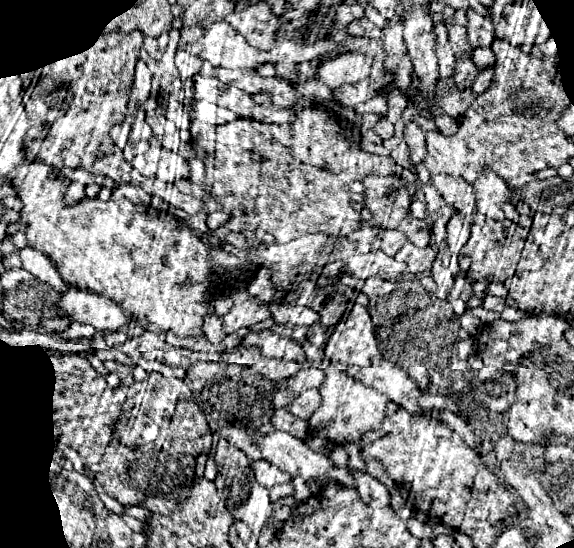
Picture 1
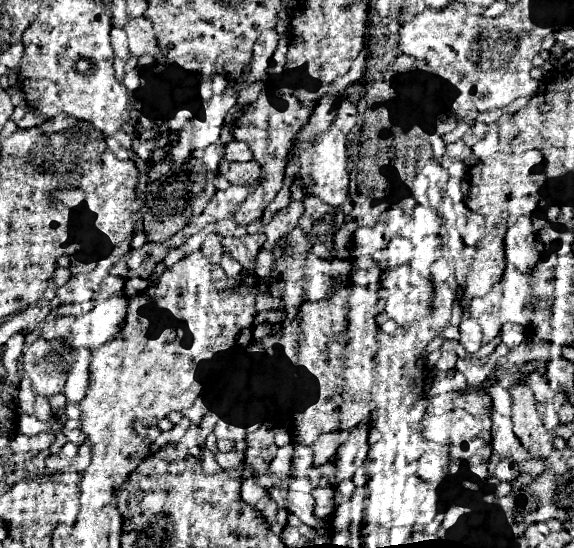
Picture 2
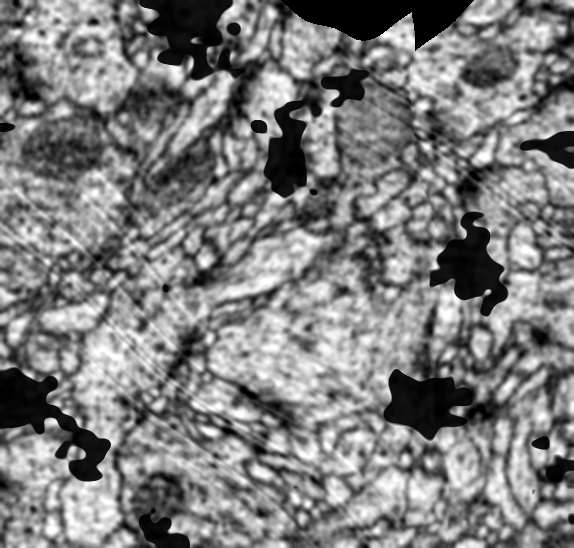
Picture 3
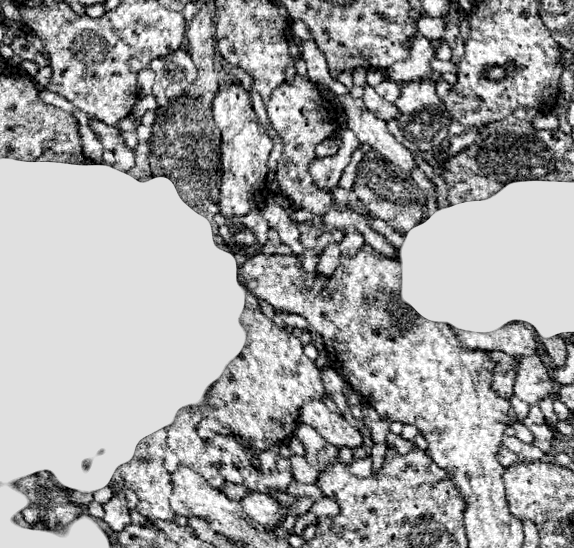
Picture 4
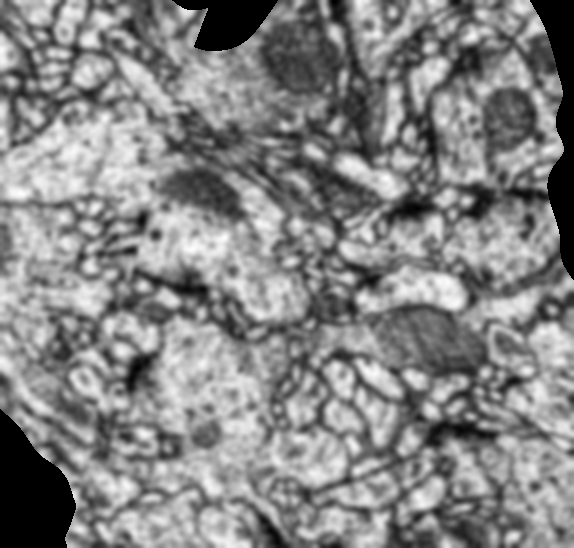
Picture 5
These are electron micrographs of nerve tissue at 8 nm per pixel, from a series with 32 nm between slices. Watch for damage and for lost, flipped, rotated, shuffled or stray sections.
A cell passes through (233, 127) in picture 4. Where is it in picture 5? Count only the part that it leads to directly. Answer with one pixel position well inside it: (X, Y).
(408, 285)

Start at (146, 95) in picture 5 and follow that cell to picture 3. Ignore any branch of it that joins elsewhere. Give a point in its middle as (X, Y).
(82, 318)

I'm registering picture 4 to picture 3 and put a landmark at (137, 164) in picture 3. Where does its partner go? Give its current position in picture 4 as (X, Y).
(437, 170)

